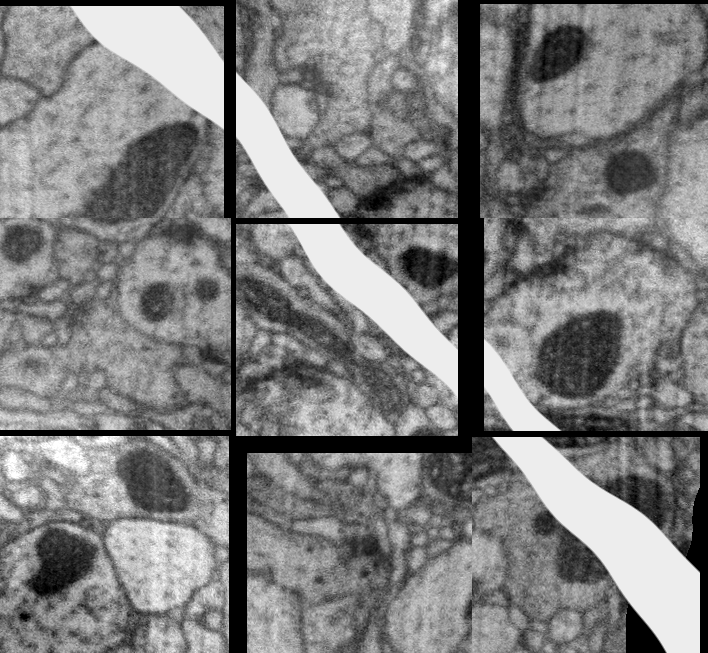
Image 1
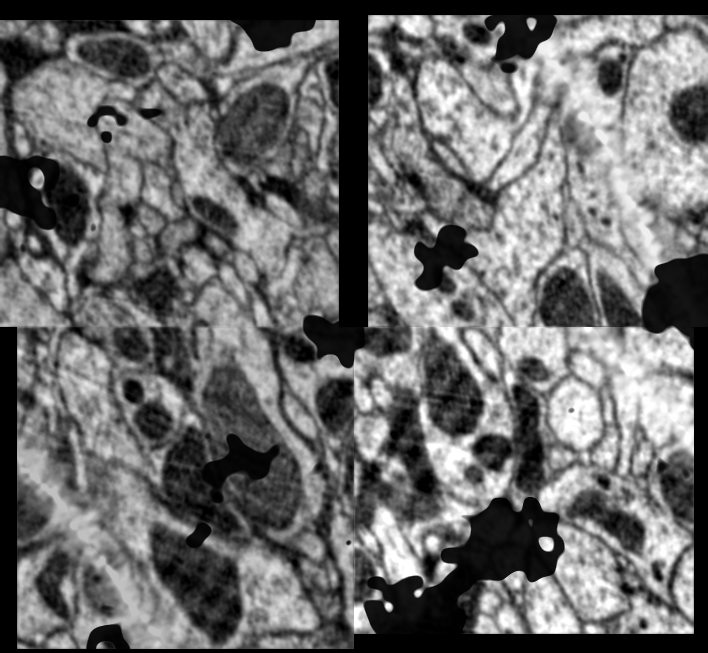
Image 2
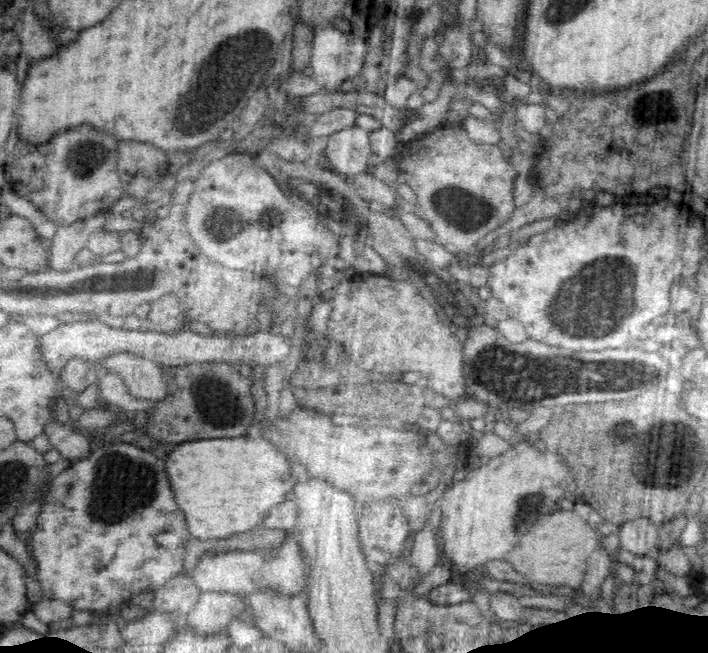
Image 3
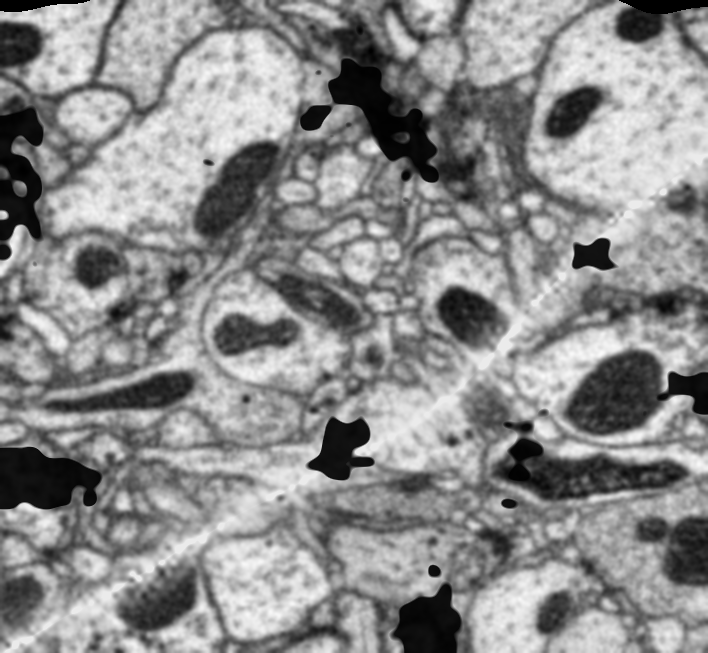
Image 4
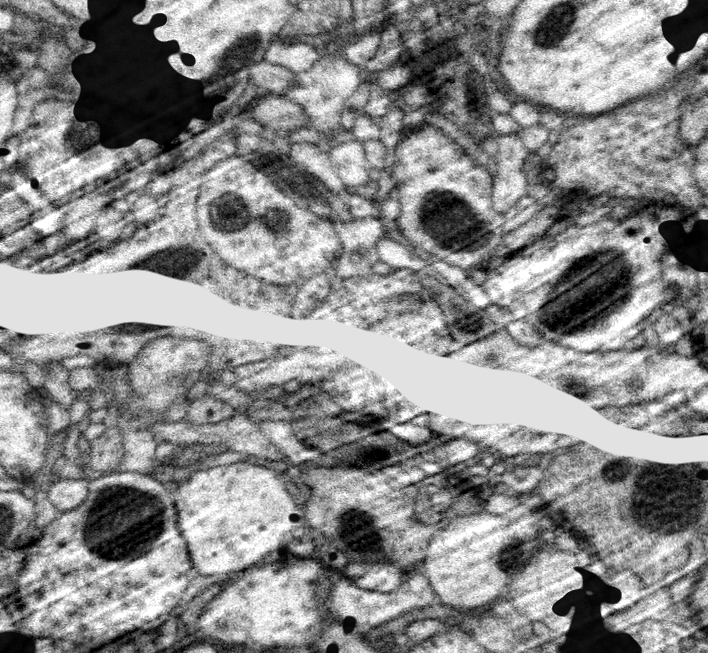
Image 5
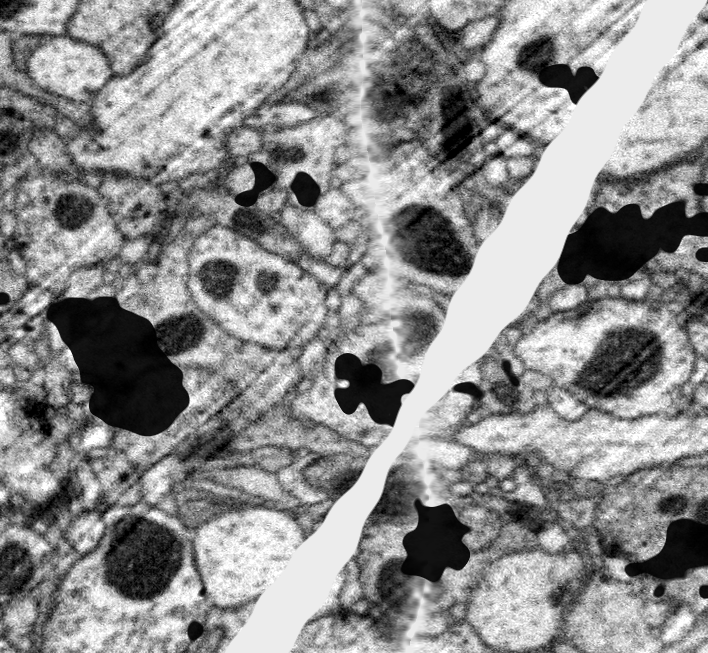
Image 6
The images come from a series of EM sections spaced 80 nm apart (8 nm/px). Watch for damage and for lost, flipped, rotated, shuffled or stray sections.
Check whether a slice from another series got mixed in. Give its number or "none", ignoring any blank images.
2

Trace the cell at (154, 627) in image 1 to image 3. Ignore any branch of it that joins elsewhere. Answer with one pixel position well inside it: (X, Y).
(281, 569)

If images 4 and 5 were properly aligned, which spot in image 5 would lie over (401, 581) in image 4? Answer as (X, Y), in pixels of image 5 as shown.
(364, 514)

